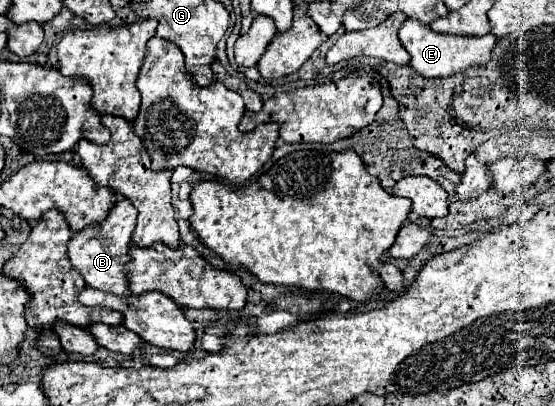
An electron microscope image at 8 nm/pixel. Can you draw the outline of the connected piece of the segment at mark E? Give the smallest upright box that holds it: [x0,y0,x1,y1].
[399,20,497,78]

